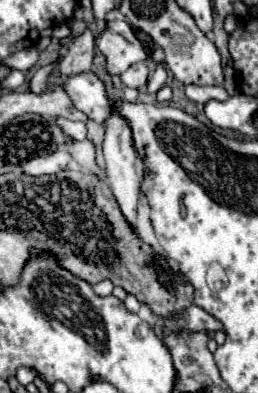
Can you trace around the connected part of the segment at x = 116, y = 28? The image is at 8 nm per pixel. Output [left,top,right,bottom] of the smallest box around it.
[96,20,148,76]

